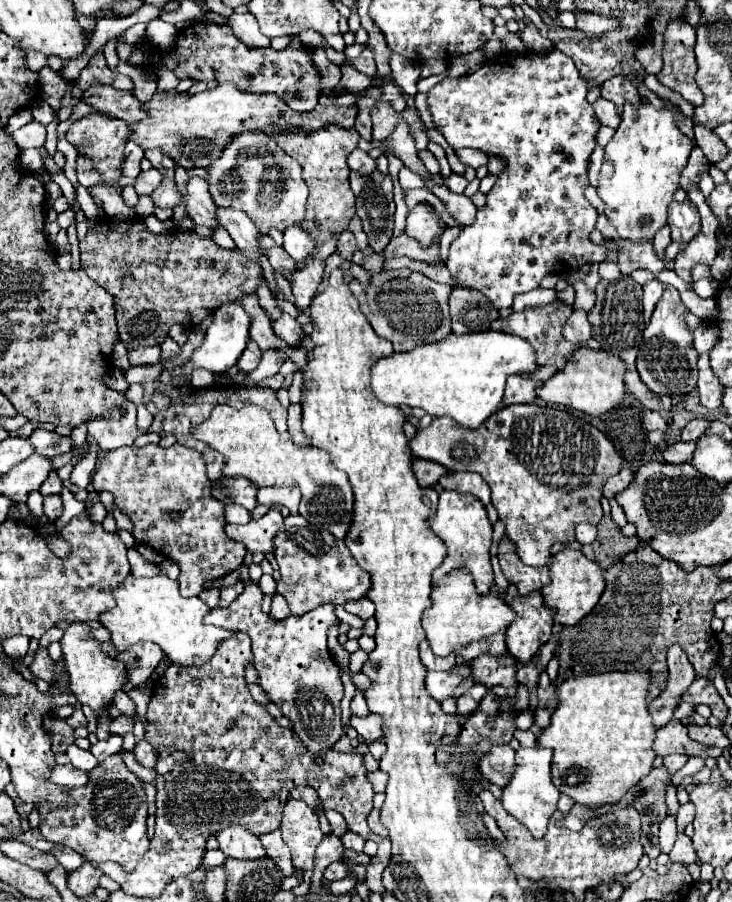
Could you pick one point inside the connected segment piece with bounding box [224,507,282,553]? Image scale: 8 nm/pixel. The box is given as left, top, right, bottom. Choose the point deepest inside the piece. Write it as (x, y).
(257, 535)

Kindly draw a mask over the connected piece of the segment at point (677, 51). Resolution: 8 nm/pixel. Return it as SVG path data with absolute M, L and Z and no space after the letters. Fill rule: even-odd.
M676 19L668 23L664 33L664 67L656 75L658 81L680 93L692 107L704 103L704 95L694 81L696 75L696 59L694 59L694 39L696 29L688 25L684 19Z

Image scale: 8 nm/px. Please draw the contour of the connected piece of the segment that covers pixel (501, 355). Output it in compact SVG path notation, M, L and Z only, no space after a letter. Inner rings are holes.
M484 331L484 333L468 333L468 335L450 333L442 341L420 345L410 351L394 351L392 355L378 359L372 367L372 389L376 397L386 405L420 407L434 417L446 415L464 427L476 429L480 427L480 423L484 423L484 419L488 419L492 413L496 413L502 407L506 377L528 373L536 367L538 365L532 347L516 335L500 333L500 331Z

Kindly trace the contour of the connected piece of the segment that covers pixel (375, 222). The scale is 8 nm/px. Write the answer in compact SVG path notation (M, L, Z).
M378 171L366 177L350 173L350 187L356 195L356 213L362 219L368 243L380 255L392 239L394 229L392 179Z

